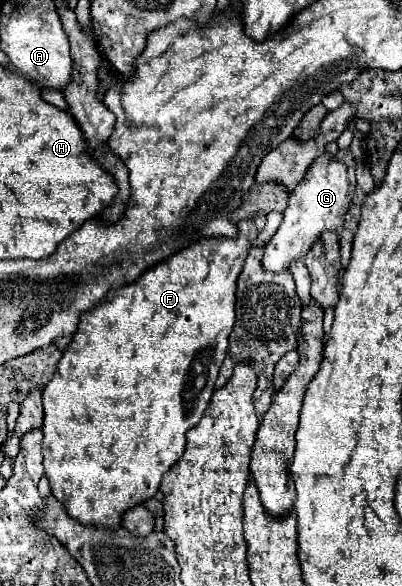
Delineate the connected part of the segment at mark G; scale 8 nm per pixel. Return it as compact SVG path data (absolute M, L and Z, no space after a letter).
M338 150L338 154L334 156L322 154L318 160L314 160L302 182L290 192L282 224L264 246L262 266L268 272L288 270L288 266L294 260L306 256L306 252L314 246L314 242L318 240L318 236L322 236L322 232L326 230L342 232L344 214L350 208L354 188L356 188L356 174L354 174L354 156L350 150Z

